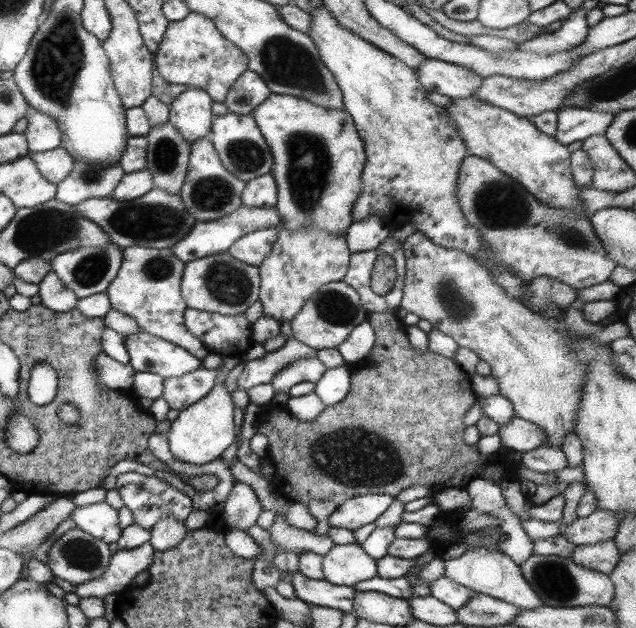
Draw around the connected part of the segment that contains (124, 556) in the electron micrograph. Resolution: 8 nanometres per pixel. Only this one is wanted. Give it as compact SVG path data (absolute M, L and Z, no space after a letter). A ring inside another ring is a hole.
M149 541L144 542L140 546L133 548L132 550L119 550L113 549L112 557L109 560L108 568L101 574L100 578L96 580L89 580L83 582L81 585L77 584L74 587L74 593L79 598L101 598L109 594L121 594L126 588L131 586L132 579L143 570L148 570L151 564L152 555L154 549L149 545Z

